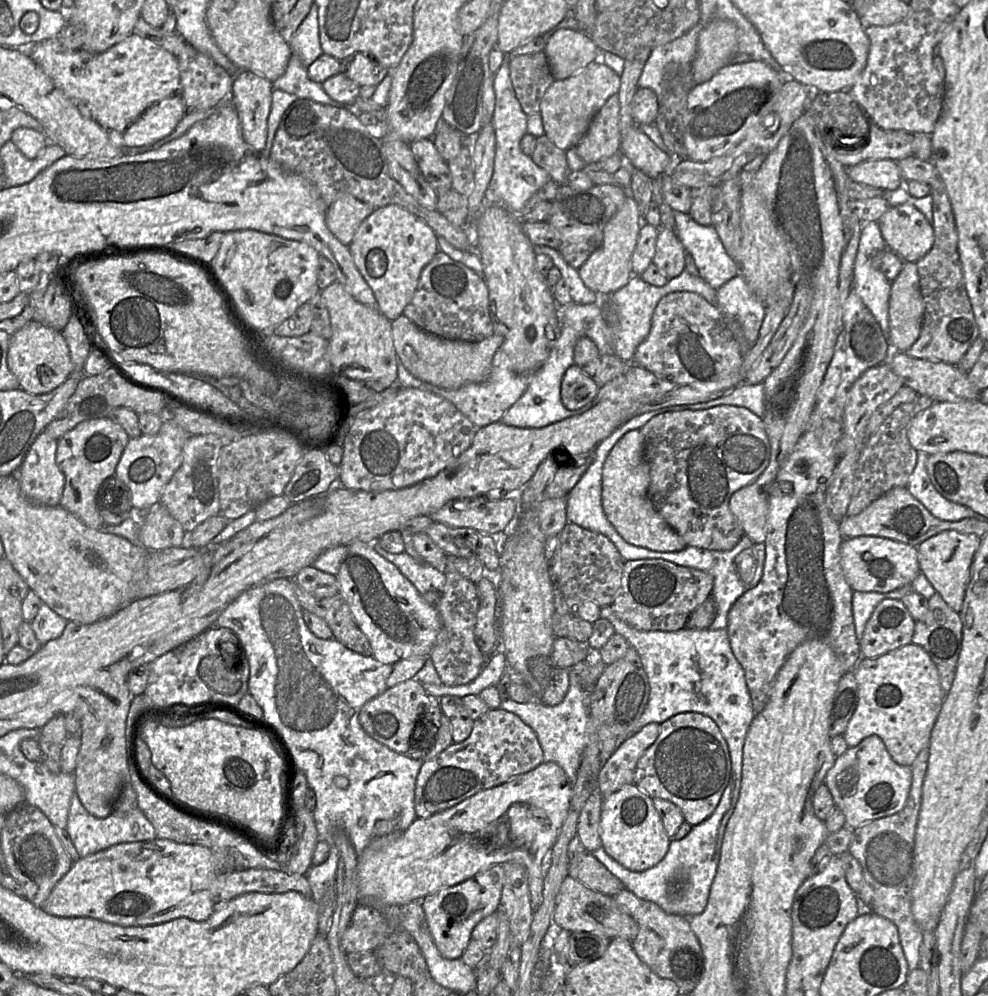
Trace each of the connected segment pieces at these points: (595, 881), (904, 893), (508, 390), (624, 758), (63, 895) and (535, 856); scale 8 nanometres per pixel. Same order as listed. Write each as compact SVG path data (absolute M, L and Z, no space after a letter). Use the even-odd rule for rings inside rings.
M589 852L570 859L568 875L590 889L610 896L625 888L623 883Z
M929 747L922 749L911 765L912 784L907 802L899 812L879 818L854 829L850 853L862 866L862 887L857 896L873 913L892 921L898 929L900 943L909 970L920 966L923 932L911 911L911 894L916 871L915 834L922 801L922 789L929 761Z
M501 348L496 351L493 357L488 377L479 383L469 383L455 390L442 389L412 375L398 357L397 379L401 387L420 389L448 400L477 428L501 421L503 415L524 394L528 385L528 376L520 375L513 369L510 358Z
M649 723L617 748L599 774L599 792L603 799L627 784L634 784L637 762L659 733L660 724Z
M158 838L121 843L74 861L41 909L58 917L92 918L123 927L162 924L181 917L205 921L215 910L211 895L211 881L215 874L215 858L208 848L201 845L179 844Z
M542 762L536 768L513 777L501 785L482 790L447 810L435 813L427 818L416 818L403 832L393 832L388 835L373 837L368 846L357 855L356 878L359 901L361 899L360 903L369 904L369 902L377 902L385 906L401 906L413 901L420 901L425 896L459 884L494 864L514 861L520 863L526 868L528 874L530 902L533 909L538 908L543 900L544 876L550 864L550 851L557 840L559 831L566 818L572 797L572 791L573 785L559 765L554 762Z

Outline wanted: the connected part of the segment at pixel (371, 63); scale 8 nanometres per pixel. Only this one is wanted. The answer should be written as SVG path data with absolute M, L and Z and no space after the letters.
M356 52L340 61L340 73L355 81L360 87L377 87L390 71L369 55Z

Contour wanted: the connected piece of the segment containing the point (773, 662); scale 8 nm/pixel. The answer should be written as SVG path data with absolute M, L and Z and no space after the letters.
M851 289L843 304L841 329L808 426L767 490L767 536L764 541L766 556L762 577L756 586L747 588L736 600L728 615L727 633L731 649L744 670L755 715L765 707L779 670L800 644L812 639L823 641L838 657L845 672L853 670L862 658L854 628L853 589L847 582L841 565L840 546L843 538L839 522L831 516L828 509L826 490L839 461L835 447L843 433L848 392L862 373L883 364L887 355L888 344L879 323Z

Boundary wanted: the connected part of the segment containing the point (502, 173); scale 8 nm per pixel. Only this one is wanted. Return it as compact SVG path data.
M506 59L493 76L493 85L495 107L491 123L496 137L496 148L493 174L487 190L487 204L500 206L507 212L519 213L530 197L551 177L520 148L521 139L527 133L528 115L516 97L510 78L509 60Z

